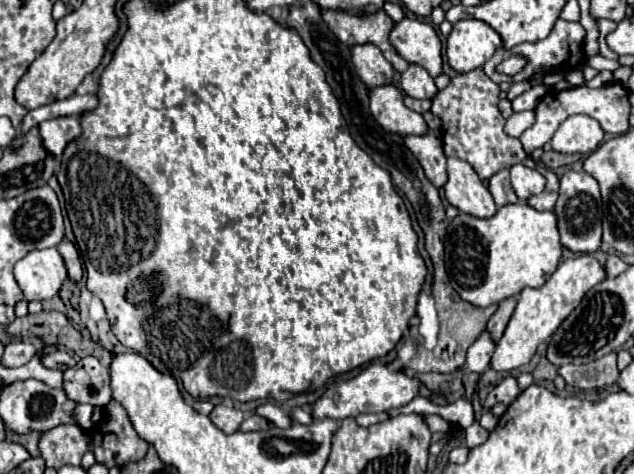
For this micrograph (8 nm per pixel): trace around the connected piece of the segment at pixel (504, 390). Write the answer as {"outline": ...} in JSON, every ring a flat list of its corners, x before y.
{"outline":[[510,375,510,377,506,377,498,387,494,387,494,389,490,391,490,395,486,397,484,407,492,407,492,405,496,405,496,403,508,405,508,403,512,403,512,401,516,399,518,393,520,393,520,387,518,387,516,379]]}

